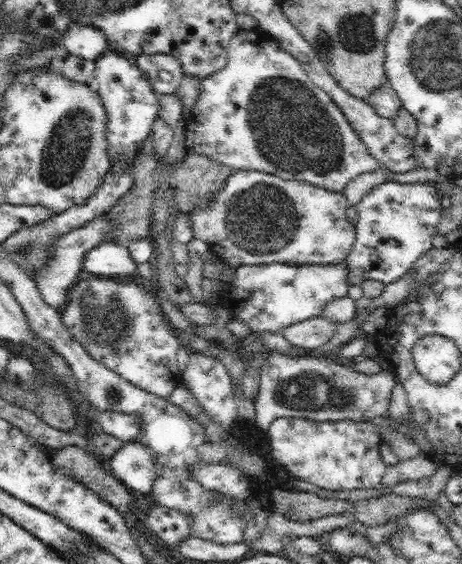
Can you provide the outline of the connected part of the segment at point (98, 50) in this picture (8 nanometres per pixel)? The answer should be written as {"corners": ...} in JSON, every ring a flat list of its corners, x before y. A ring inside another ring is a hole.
{"corners":[[78,23,66,28,60,42,72,55,92,61,111,49,104,32,94,26,82,26]]}

